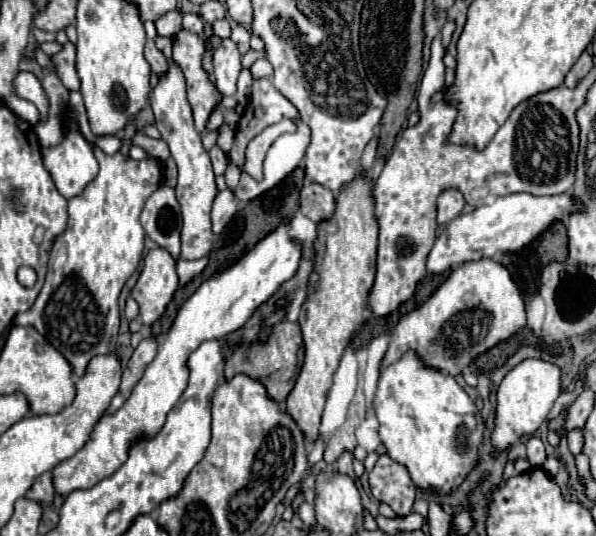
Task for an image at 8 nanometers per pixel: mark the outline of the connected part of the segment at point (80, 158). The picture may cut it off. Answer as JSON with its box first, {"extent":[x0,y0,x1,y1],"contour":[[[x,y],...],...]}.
{"extent":[41,114,99,200],"contour":[[[71,114],[65,116],[65,122],[67,122],[67,132],[65,132],[63,142],[59,146],[55,146],[55,148],[43,148],[41,154],[43,154],[45,168],[49,170],[57,190],[69,200],[69,198],[79,196],[85,190],[85,186],[95,180],[95,176],[99,172],[99,166],[97,166],[97,160],[93,156],[93,150],[91,150],[89,142],[79,132],[79,126],[77,126],[77,122],[73,120]]]}

